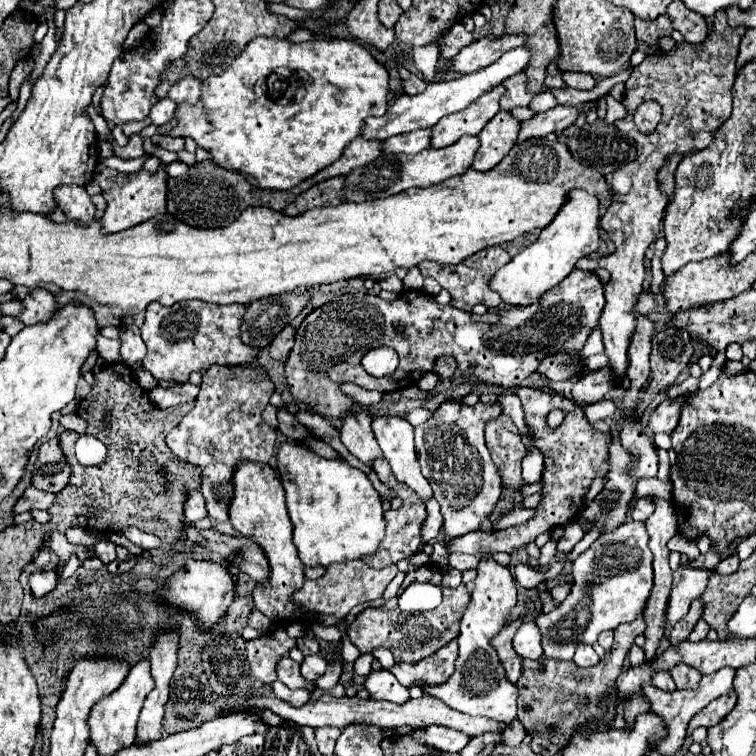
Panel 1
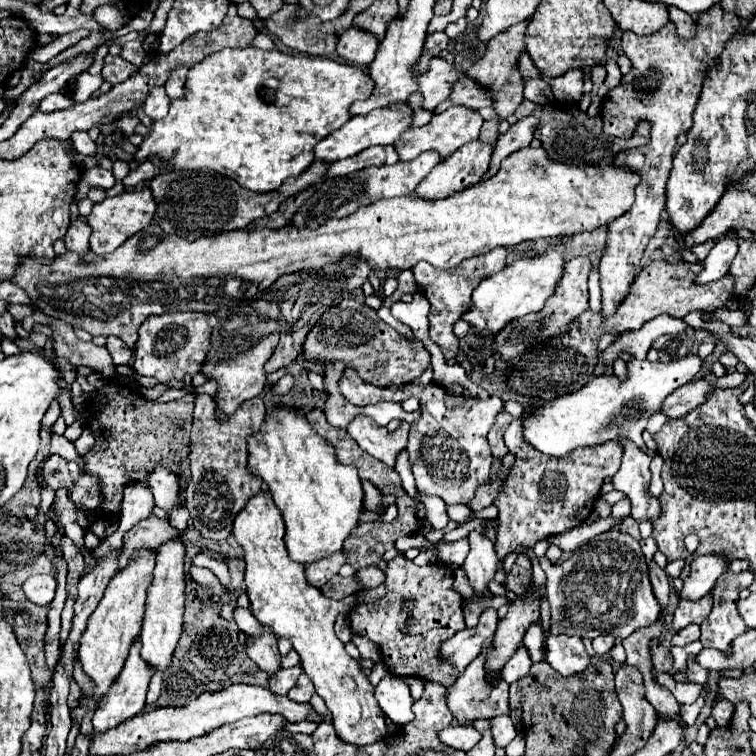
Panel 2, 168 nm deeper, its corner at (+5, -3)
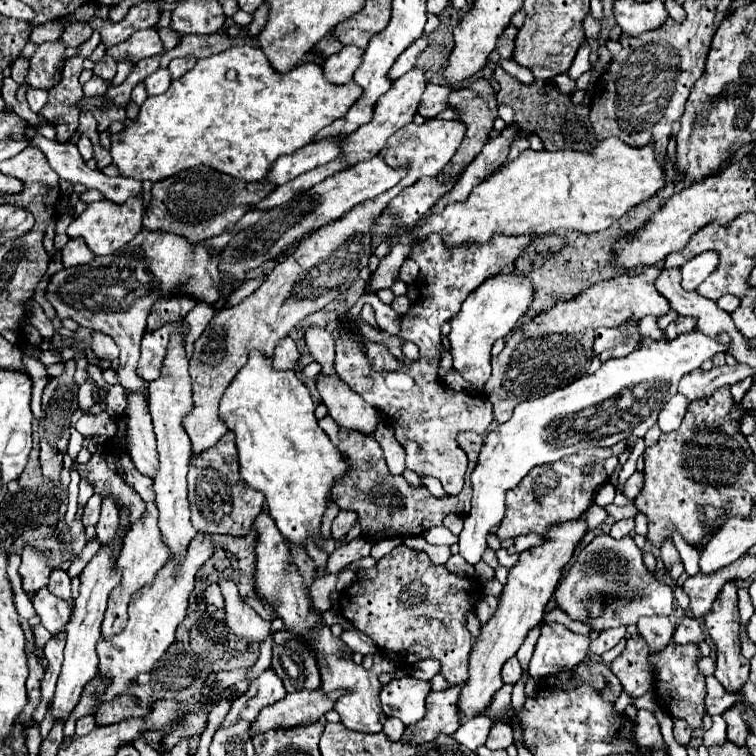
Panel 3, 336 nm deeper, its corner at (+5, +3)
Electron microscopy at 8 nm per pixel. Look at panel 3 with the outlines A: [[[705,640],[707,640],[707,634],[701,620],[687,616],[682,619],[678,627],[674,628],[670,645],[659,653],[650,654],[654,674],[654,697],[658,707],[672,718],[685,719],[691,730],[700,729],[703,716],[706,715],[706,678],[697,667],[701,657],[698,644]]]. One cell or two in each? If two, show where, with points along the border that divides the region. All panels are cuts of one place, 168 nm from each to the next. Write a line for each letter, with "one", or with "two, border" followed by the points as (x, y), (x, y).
A: two, border (671, 640), (680, 643), (695, 642), (697, 644)

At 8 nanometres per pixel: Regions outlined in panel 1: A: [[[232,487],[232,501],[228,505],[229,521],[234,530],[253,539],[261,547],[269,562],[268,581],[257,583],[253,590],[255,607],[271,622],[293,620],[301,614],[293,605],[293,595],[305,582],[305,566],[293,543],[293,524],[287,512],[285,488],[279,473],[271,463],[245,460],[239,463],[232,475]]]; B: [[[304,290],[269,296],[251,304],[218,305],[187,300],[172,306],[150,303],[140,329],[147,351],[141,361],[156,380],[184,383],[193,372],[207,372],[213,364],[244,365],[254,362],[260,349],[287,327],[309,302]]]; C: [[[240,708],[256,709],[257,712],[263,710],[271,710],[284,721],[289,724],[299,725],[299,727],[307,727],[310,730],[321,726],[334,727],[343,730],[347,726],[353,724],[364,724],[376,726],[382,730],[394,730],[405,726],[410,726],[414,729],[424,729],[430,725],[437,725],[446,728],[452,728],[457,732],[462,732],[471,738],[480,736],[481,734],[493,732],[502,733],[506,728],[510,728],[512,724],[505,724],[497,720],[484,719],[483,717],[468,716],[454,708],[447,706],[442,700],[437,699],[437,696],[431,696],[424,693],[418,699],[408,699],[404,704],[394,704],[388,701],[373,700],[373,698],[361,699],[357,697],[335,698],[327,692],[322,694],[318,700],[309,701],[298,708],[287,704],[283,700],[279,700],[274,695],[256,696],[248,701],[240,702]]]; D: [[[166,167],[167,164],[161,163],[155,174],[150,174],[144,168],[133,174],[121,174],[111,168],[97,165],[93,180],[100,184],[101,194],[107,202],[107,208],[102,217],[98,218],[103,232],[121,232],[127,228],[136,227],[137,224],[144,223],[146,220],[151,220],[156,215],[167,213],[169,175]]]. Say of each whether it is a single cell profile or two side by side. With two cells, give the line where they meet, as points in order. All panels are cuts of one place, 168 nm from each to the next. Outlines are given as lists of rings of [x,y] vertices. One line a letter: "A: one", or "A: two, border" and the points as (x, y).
A: one
B: two, border (247, 305), (240, 325), (240, 338), (246, 344), (256, 346), (259, 349)
C: one
D: one

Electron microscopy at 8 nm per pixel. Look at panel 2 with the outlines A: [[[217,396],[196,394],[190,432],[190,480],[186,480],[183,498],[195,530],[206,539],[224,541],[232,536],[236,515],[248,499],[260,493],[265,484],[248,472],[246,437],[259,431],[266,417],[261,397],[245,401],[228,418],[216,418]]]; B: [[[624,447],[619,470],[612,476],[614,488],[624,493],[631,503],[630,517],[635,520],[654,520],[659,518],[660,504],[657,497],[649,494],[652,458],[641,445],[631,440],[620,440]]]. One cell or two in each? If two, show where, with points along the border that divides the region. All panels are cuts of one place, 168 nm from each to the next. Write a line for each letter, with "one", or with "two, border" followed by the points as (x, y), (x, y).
A: one
B: one

